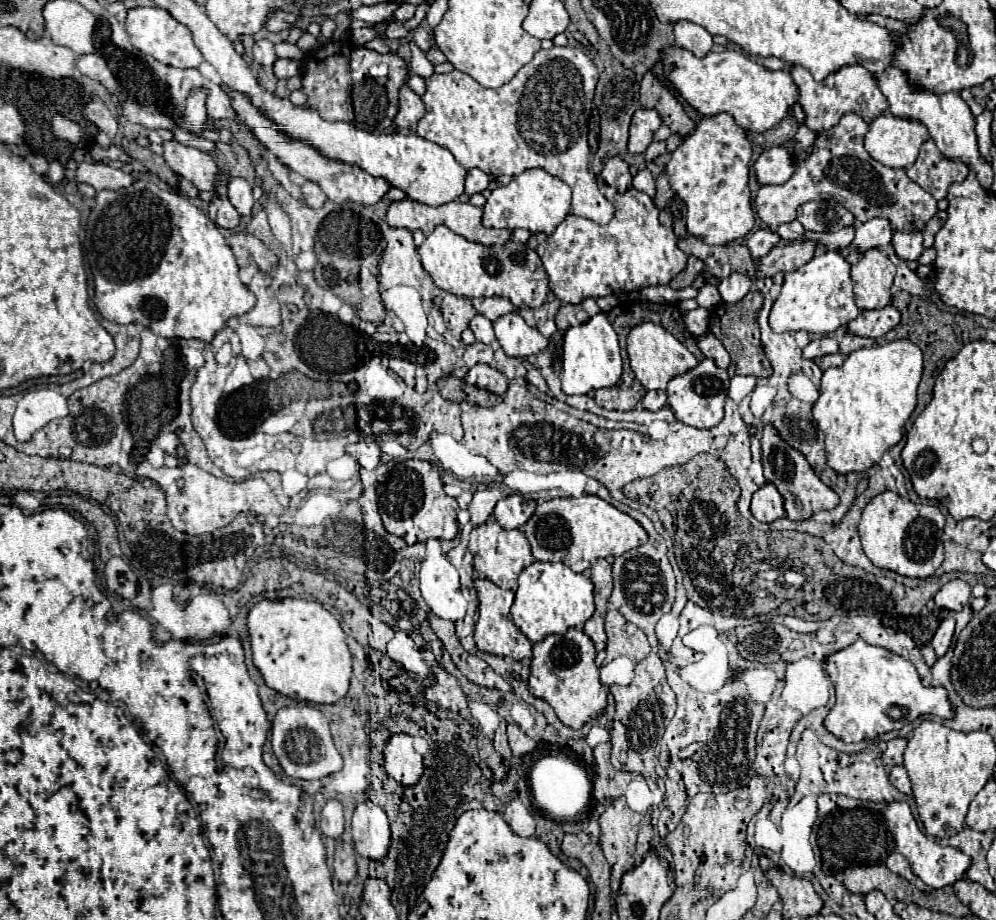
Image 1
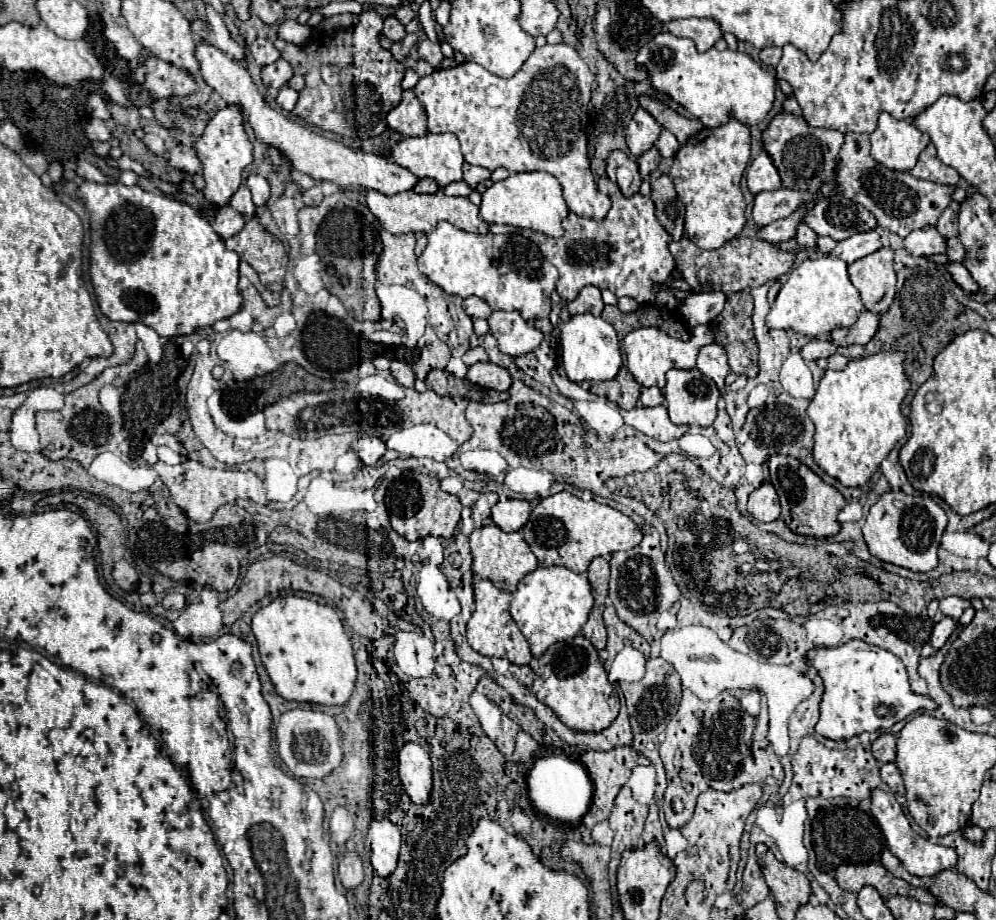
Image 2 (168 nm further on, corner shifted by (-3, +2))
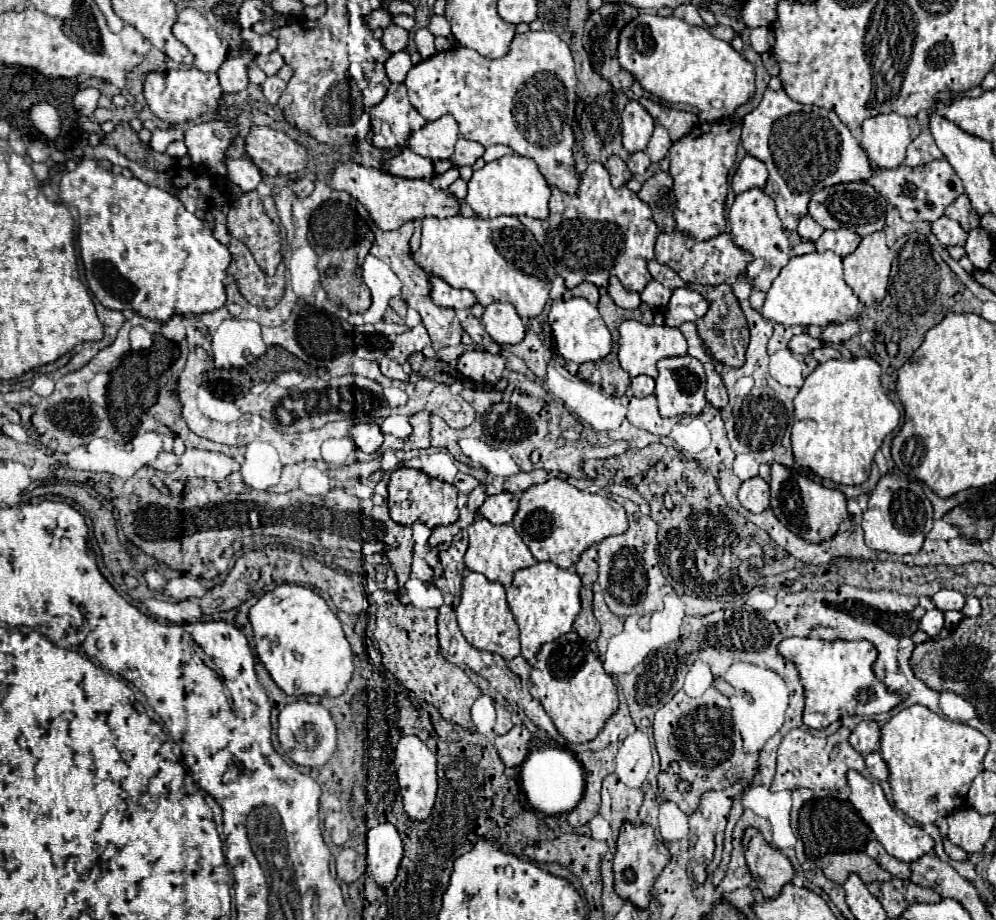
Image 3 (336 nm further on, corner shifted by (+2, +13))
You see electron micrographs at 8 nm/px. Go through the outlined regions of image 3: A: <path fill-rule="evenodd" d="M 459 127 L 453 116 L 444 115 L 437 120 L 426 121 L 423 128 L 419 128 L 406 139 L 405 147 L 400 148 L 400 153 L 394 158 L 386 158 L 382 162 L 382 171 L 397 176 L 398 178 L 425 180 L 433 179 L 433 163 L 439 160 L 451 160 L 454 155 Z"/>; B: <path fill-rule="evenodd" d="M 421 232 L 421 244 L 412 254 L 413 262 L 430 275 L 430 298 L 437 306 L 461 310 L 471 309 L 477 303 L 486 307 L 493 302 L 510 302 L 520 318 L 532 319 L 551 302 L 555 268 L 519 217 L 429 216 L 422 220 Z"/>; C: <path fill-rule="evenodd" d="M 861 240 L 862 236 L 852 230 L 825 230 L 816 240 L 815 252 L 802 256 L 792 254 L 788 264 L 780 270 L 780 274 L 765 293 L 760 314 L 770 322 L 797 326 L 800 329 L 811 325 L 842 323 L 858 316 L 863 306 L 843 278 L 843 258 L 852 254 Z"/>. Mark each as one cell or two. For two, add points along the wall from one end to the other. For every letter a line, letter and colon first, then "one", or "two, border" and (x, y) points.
A: two, border (405, 147), (427, 157), (432, 163)
B: two, border (430, 275), (440, 277), (453, 287), (467, 289), (477, 302)
C: two, border (816, 251), (831, 250), (842, 259)

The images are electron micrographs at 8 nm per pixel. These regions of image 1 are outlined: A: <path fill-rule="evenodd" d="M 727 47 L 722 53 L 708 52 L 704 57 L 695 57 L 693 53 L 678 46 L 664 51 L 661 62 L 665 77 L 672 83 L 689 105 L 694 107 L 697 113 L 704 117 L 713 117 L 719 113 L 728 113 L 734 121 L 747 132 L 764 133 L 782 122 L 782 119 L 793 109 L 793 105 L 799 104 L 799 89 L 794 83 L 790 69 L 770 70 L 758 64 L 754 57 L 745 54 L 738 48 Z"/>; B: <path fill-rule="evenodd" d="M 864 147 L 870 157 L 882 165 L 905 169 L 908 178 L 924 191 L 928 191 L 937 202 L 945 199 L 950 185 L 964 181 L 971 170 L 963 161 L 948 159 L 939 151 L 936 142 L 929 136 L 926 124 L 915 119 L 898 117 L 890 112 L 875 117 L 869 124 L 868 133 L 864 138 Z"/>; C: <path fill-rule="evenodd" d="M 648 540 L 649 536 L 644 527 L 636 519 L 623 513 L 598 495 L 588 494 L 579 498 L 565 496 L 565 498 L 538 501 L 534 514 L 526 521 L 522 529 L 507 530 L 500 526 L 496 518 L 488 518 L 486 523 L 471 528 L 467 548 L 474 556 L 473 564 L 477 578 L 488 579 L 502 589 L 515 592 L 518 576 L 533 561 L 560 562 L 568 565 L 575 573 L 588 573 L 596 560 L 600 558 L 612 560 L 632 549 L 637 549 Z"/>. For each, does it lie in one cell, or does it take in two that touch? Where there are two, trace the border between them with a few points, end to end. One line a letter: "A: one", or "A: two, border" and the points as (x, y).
A: one
B: two, border (930, 137), (919, 147), (915, 159), (905, 169)
C: two, border (522, 529), (529, 545), (535, 560)

